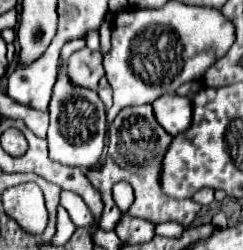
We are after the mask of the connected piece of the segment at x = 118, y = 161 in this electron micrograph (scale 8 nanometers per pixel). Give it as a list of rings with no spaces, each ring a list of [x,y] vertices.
[[[152,105],[122,109],[112,121],[108,135],[110,135],[110,145],[108,145],[106,161],[103,165],[84,171],[88,181],[102,193],[104,215],[100,221],[100,229],[114,231],[122,219],[122,211],[116,207],[116,203],[112,203],[112,185],[118,181],[128,181],[134,189],[134,203],[130,205],[132,217],[142,217],[152,223],[178,221],[184,227],[190,227],[200,211],[200,205],[194,201],[170,199],[170,195],[166,195],[158,183],[158,175],[162,175],[162,155],[166,155],[166,147],[170,147],[172,137],[160,127],[160,123],[156,123]]]

